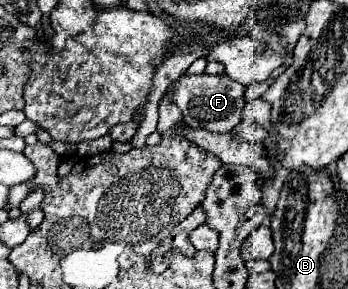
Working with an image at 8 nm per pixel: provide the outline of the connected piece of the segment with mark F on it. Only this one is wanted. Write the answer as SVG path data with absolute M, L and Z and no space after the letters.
M184 74L178 78L178 82L174 86L172 100L180 106L184 122L188 126L204 128L210 132L230 132L232 128L236 128L242 120L242 108L246 104L244 86L240 82L228 78L226 74L220 74L220 76Z

